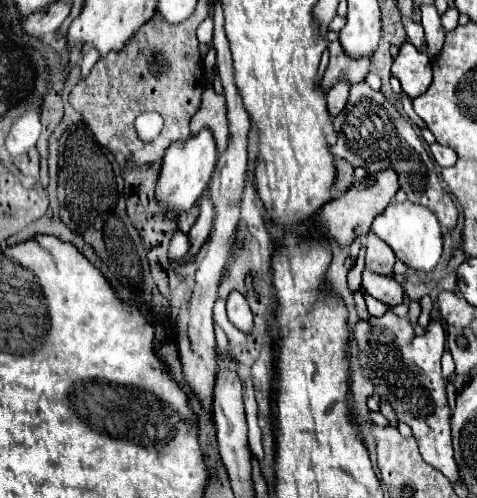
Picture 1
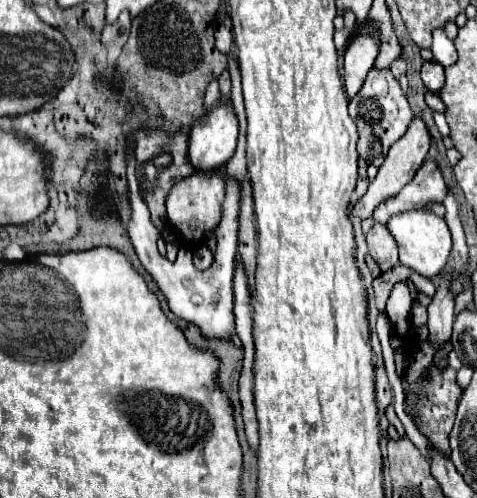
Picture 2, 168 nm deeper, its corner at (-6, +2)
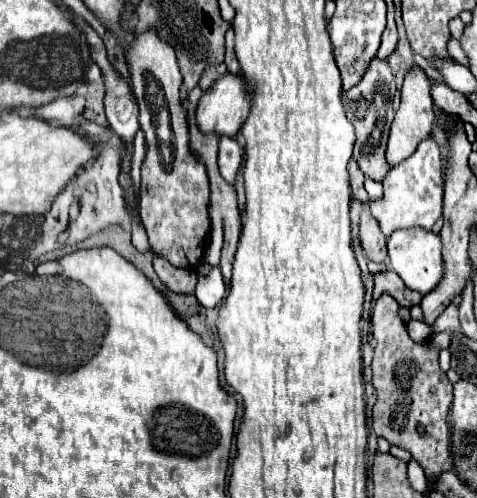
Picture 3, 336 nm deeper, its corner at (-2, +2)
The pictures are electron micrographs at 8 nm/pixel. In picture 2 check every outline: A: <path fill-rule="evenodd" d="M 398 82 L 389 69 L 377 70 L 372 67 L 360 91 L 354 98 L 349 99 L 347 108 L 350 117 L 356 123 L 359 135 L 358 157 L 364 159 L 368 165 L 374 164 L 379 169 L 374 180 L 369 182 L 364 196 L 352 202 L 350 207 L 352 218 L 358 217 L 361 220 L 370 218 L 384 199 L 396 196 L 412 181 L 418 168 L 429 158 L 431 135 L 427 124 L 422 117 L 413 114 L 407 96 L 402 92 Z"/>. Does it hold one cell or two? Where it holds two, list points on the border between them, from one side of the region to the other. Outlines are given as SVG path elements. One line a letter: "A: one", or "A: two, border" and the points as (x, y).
A: two, border (415, 115), (407, 129), (387, 151), (379, 169)

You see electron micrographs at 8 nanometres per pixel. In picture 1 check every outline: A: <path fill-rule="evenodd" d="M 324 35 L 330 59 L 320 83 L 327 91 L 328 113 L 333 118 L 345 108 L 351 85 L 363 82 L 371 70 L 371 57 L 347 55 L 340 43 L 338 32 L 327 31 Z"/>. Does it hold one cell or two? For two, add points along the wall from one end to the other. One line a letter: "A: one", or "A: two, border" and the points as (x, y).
A: two, border (350, 85), (344, 77), (339, 78), (327, 91)

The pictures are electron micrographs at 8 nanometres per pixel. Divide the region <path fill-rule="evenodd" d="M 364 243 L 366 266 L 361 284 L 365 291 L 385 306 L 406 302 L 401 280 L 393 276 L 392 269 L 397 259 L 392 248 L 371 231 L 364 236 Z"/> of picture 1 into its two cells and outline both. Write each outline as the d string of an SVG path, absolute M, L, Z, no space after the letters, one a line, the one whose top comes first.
M371 231L364 236L364 243L366 246L365 269L379 276L393 276L392 269L397 259L392 248Z
M363 270L361 284L364 285L365 291L382 302L385 306L398 306L406 302L404 287L401 280L395 276L379 276L369 270Z

